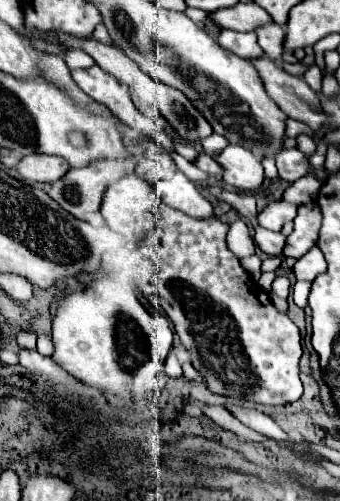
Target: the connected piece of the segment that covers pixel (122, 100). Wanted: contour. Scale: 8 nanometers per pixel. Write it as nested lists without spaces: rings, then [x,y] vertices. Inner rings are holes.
[[[96,64],[84,69],[84,72],[71,70],[71,78],[93,100],[109,106],[111,112],[115,116],[119,116],[127,126],[145,132],[147,136],[155,138],[157,142],[163,138],[163,130],[151,118],[145,118],[143,114],[137,112],[137,108],[133,106],[131,98],[129,98],[127,88],[123,88],[123,84],[119,84],[113,76],[107,76],[107,73]]]

